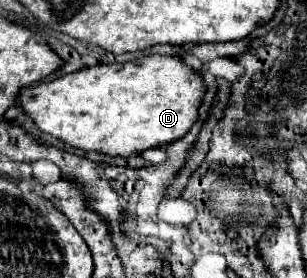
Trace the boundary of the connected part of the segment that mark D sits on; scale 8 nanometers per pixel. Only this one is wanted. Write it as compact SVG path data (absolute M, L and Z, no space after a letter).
M147 55L129 63L113 65L103 63L95 67L85 67L77 73L69 73L53 81L35 83L29 89L21 91L19 105L25 109L25 113L35 121L35 125L41 131L65 141L71 147L131 157L151 147L165 147L181 139L185 133L189 133L191 125L199 117L203 95L205 95L203 77L189 65L185 65L181 57Z

